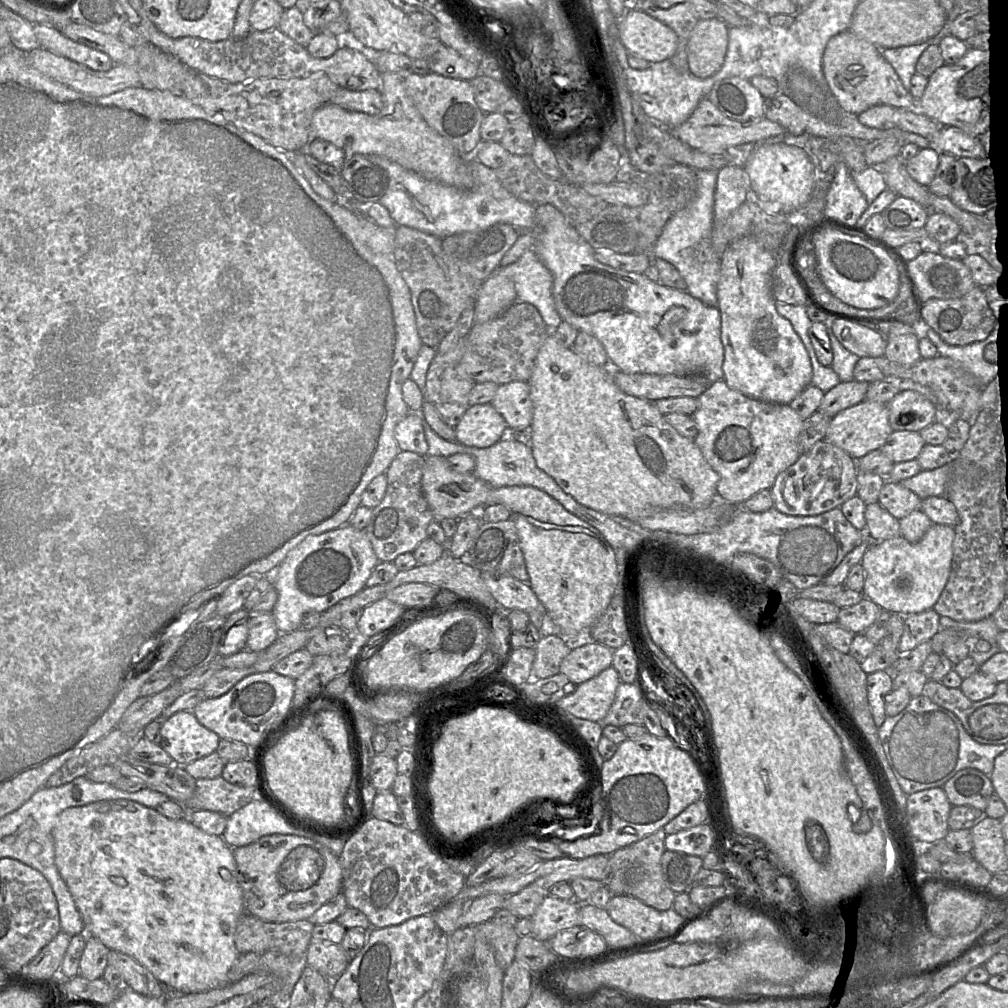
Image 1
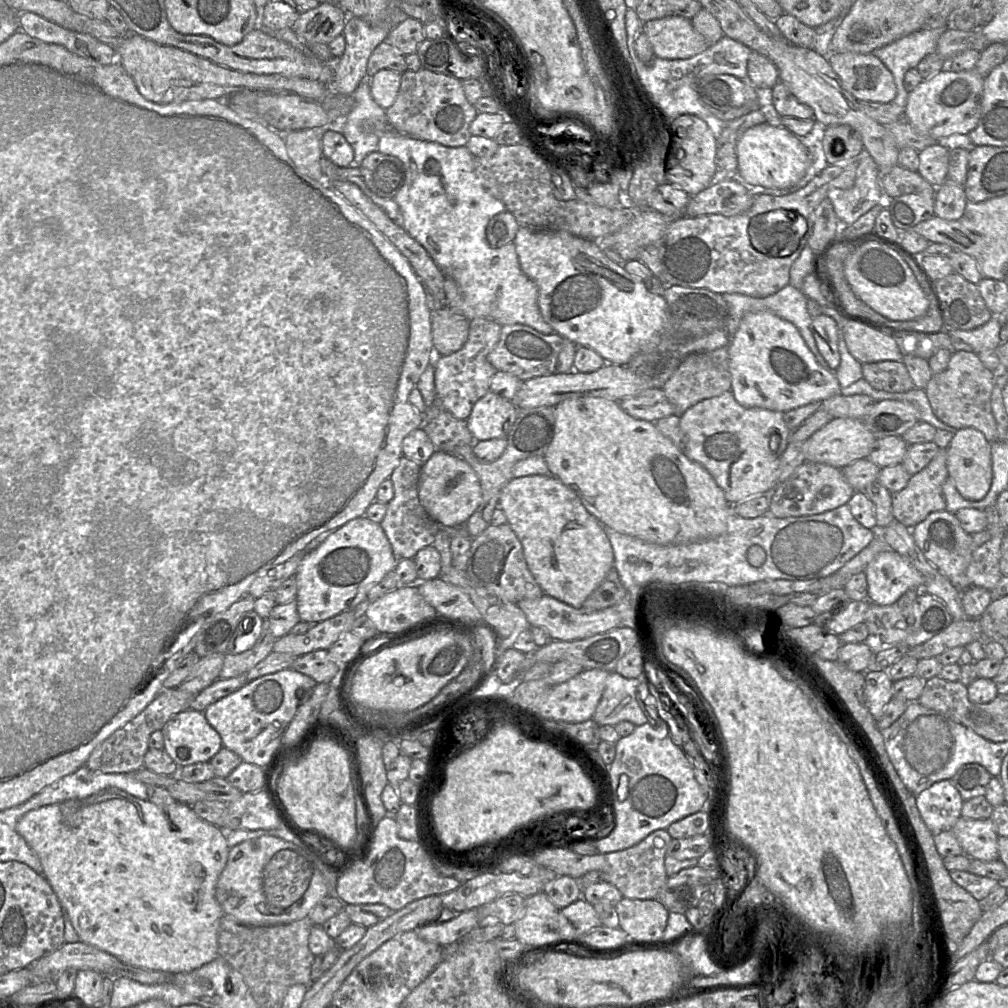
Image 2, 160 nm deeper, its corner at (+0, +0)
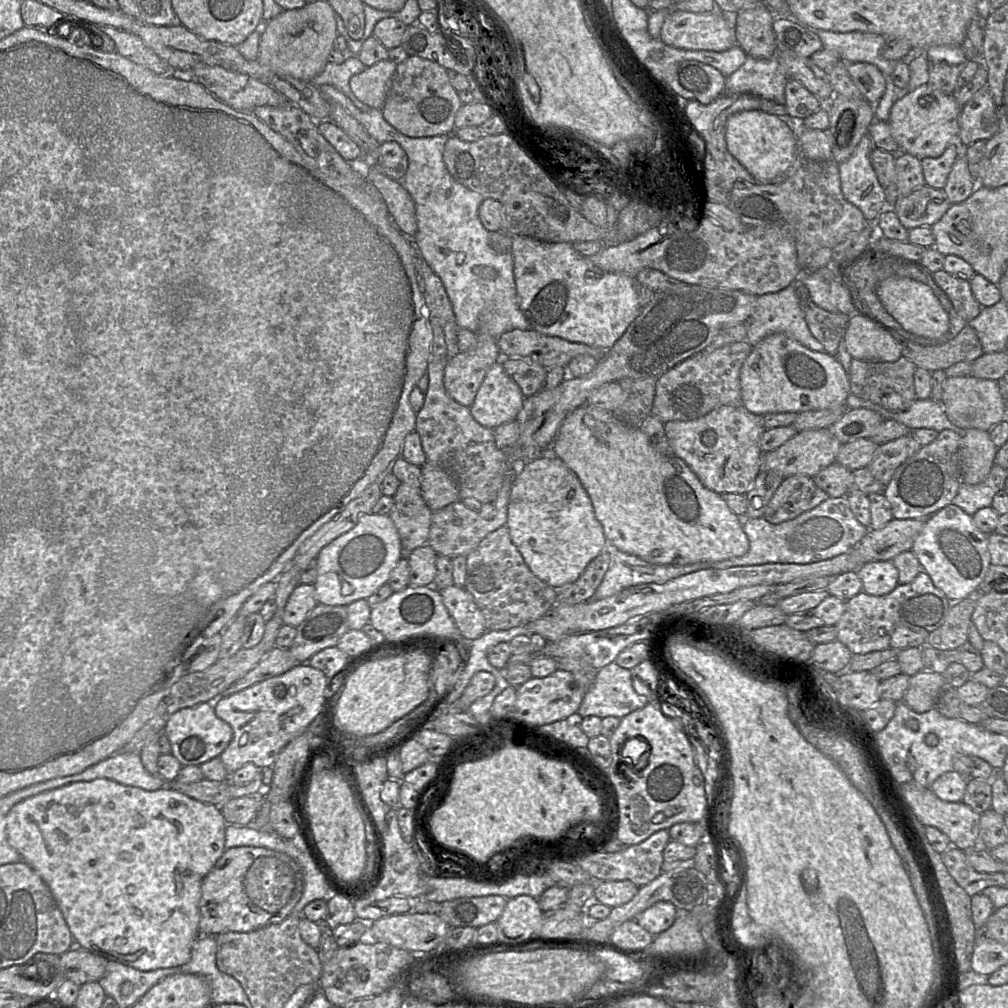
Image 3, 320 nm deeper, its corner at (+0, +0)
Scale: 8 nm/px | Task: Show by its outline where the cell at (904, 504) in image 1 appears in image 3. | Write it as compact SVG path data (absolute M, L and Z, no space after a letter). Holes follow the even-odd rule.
M944 430L898 467L884 489L894 519L927 519L953 502L962 483L961 447L962 437Z

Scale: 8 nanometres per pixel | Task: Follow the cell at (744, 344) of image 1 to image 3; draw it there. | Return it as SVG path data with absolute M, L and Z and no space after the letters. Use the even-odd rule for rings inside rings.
M783 333L768 335L752 346L740 370L741 403L756 415L771 413L801 413L812 410L832 409L846 404L851 393L848 374L835 356L825 351L813 351Z

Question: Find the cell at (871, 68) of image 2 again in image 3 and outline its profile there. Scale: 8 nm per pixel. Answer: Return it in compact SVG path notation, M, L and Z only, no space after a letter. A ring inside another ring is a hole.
M864 62L850 63L847 70L863 98L875 105L885 91L885 78L881 71L875 65Z

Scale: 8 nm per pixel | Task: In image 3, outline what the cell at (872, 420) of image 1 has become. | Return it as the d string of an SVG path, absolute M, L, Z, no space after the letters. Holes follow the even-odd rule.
M828 429L804 430L798 432L778 448L763 453L761 468L762 470L776 472L784 478L793 475L814 477L819 471L835 463L841 445Z

